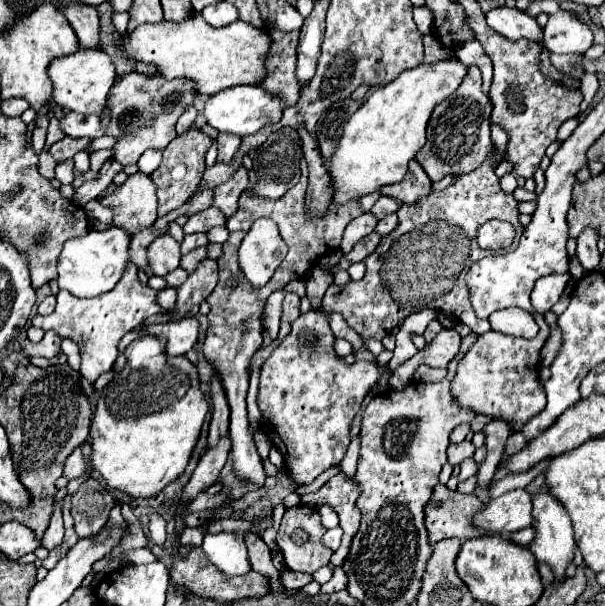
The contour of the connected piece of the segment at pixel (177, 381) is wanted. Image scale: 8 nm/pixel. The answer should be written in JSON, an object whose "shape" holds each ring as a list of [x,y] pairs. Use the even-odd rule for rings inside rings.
{"shape":[[[182,317],[172,323],[144,323],[140,327],[146,335],[134,339],[126,355],[126,367],[100,391],[96,411],[90,423],[90,465],[104,477],[108,487],[128,493],[132,497],[152,497],[172,483],[188,465],[192,449],[198,441],[204,417],[208,413],[208,401],[200,391],[198,371],[184,357],[198,339],[198,321],[194,317]]]}

